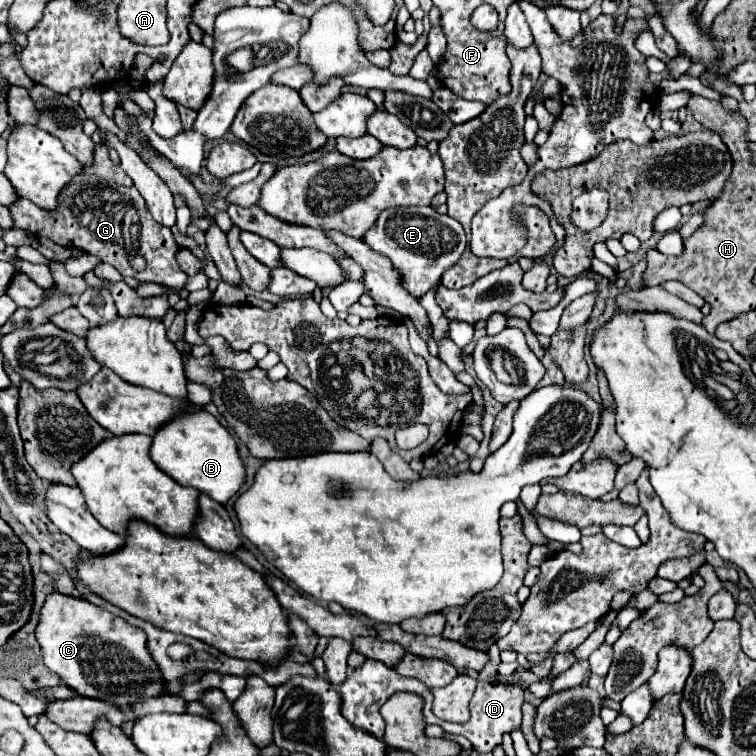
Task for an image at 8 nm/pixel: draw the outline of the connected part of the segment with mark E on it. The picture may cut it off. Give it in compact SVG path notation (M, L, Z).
M432 206L416 208L388 208L384 210L374 226L362 238L372 250L386 254L394 260L394 266L402 272L402 282L416 298L424 296L426 290L440 282L446 268L450 268L462 256L466 248L464 228L450 216L442 216L432 210Z

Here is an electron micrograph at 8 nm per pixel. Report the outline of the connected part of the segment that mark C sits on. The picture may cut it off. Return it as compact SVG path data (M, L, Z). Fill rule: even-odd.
M58 592L50 594L42 608L36 638L44 664L60 676L64 686L84 698L104 700L122 710L130 710L138 698L166 694L166 680L148 652L146 632L84 598L70 598Z

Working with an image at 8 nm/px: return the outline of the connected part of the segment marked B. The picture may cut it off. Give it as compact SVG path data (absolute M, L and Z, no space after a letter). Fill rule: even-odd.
M194 404L190 406L190 412L170 420L154 434L150 456L156 466L178 484L196 488L198 492L208 494L212 500L226 504L246 482L246 468L238 454L236 440L212 414L206 412L206 408Z

